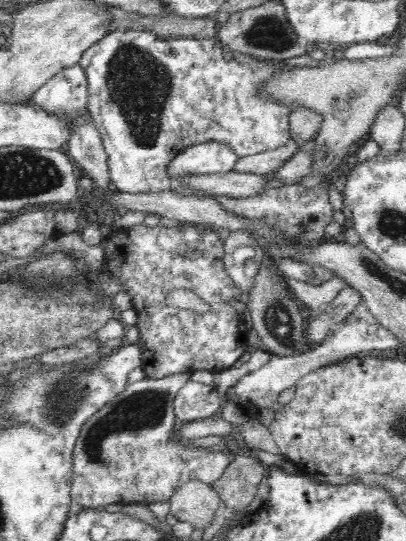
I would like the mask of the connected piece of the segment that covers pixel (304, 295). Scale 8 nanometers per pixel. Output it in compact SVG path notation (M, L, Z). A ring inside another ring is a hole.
M283 276L283 281L285 281L296 300L303 307L313 310L314 314L331 304L345 286L350 286L347 279L335 276L318 286L296 279L289 279L285 276Z

